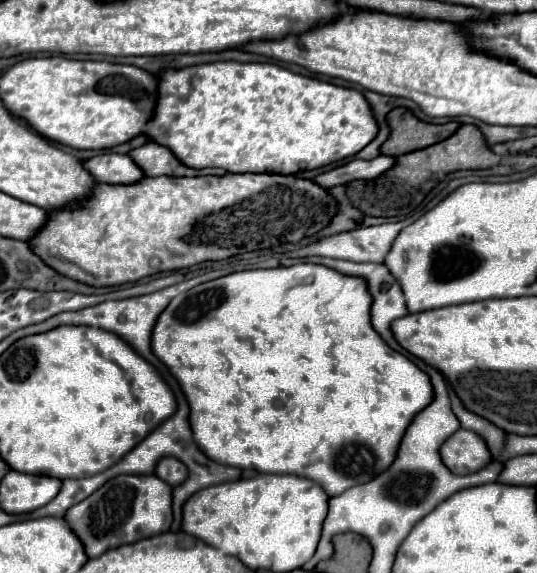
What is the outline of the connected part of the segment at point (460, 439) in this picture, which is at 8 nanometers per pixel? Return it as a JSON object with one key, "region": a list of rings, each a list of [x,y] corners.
{"region":[[[463,428],[443,442],[439,456],[453,474],[471,474],[491,462],[491,452],[485,442],[475,432]]]}

